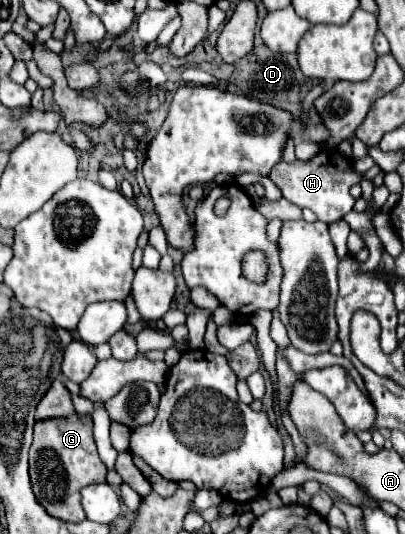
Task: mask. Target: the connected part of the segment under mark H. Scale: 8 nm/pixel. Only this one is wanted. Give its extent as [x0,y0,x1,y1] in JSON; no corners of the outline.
[269,150,363,224]

